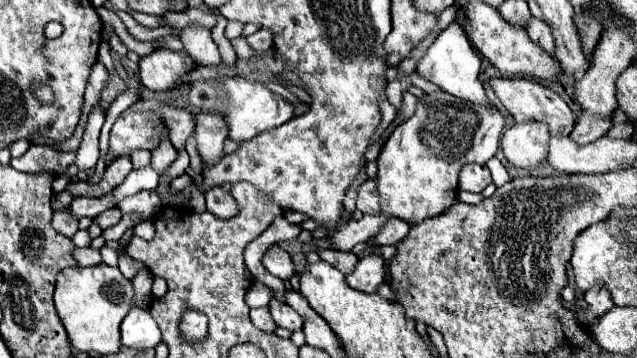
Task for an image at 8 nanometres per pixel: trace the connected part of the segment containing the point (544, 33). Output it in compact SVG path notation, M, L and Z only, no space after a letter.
M530 17L528 23L526 23L526 31L528 31L528 35L534 43L538 43L546 53L554 55L554 39L552 39L550 27L542 19Z

